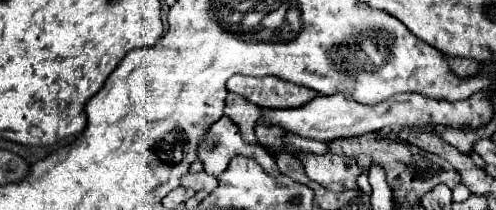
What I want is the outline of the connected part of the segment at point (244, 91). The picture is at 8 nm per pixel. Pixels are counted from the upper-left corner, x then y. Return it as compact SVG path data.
M234 75L232 79L228 79L228 91L248 99L258 107L268 107L268 109L300 107L318 95L308 87L298 87L294 83L286 83L276 77L256 79L244 75Z

